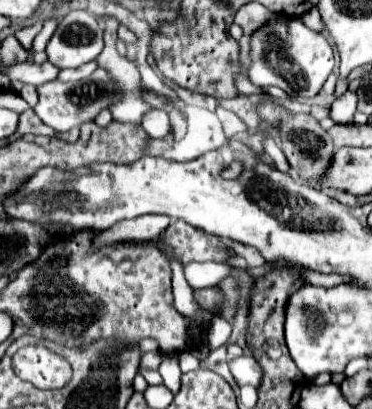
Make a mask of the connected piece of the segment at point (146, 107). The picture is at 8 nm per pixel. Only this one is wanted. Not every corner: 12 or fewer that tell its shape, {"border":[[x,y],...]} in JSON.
{"border":[[105,18],[105,48],[97,64],[111,72],[121,102],[119,124],[141,126],[151,104],[141,94],[135,64],[115,50],[117,22]]}

